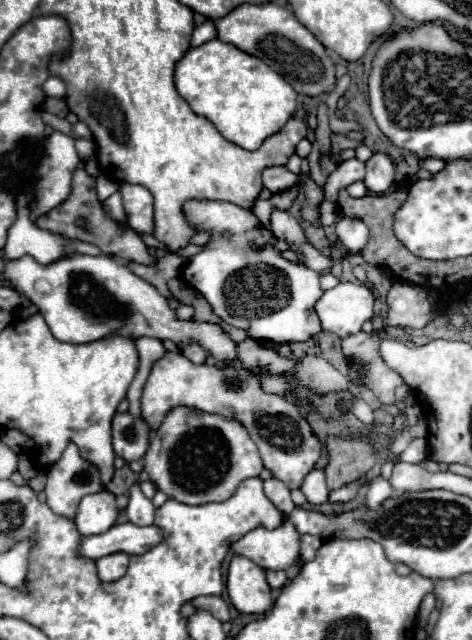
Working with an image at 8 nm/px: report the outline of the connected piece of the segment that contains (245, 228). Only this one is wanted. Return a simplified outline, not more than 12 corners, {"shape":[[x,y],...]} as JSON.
{"shape":[[190,200],[212,234],[182,278],[254,340],[322,332],[318,274],[230,202]]}

